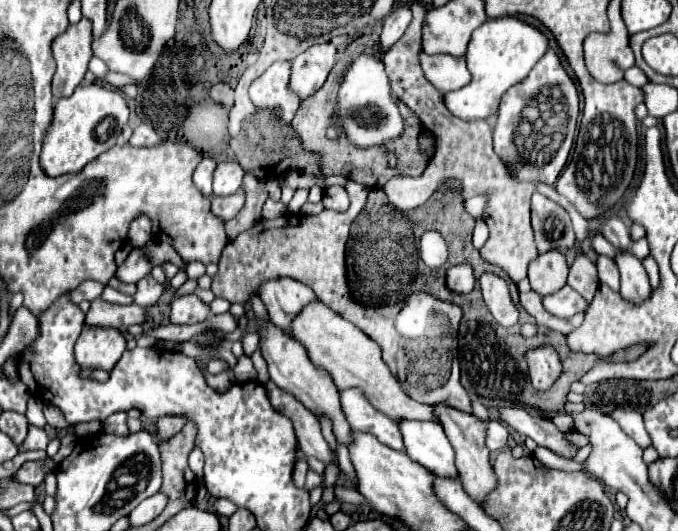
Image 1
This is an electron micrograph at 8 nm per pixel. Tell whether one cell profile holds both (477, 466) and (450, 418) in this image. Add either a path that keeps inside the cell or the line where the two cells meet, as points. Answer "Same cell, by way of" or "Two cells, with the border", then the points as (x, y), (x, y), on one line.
Same cell, by way of (474, 467)

